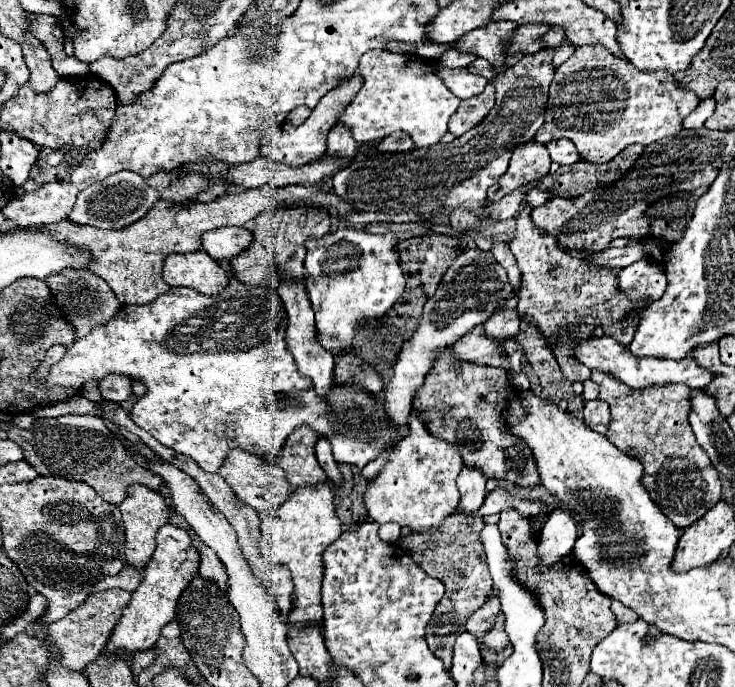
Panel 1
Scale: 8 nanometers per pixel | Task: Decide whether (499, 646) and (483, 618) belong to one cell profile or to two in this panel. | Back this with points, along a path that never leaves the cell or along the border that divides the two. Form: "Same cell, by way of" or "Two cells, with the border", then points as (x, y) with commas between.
Two cells, with the border (480, 643), (482, 642), (482, 637), (491, 629), (491, 626), (493, 626), (496, 615), (500, 614), (502, 611)

